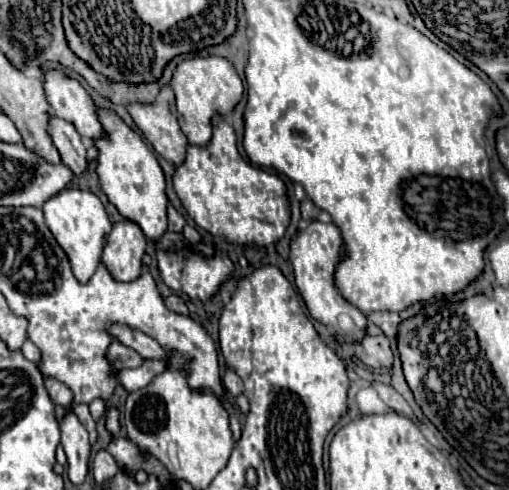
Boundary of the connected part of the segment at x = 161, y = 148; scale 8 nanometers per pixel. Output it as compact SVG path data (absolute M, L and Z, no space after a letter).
M169 87L161 89L153 105L129 105L127 111L131 113L145 139L163 159L175 165L181 165L185 161L189 143L185 133L179 129L175 93L171 93Z

